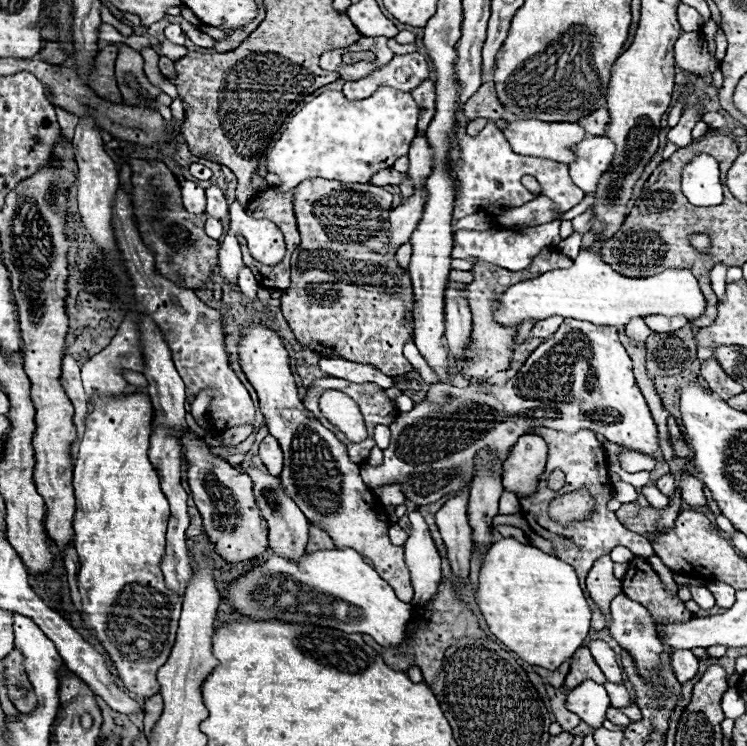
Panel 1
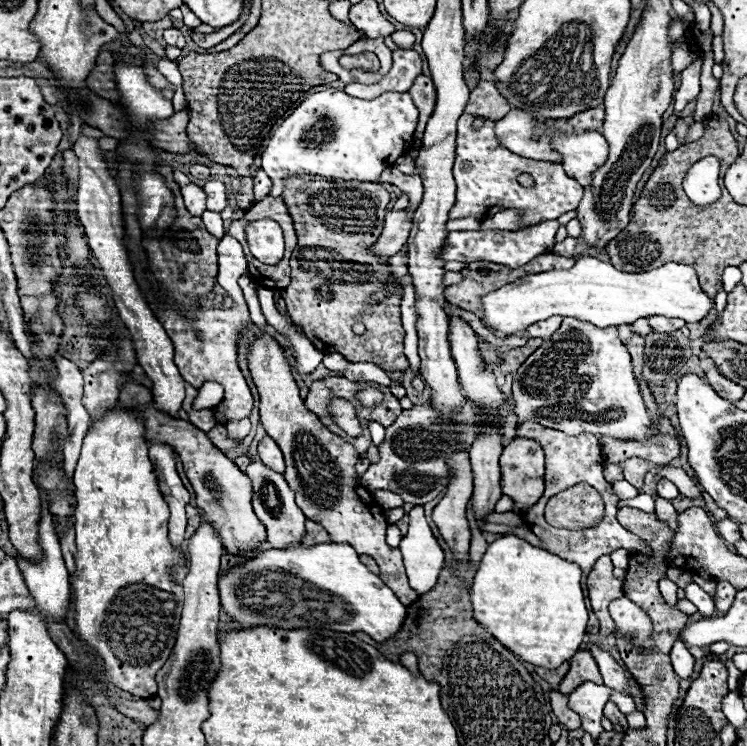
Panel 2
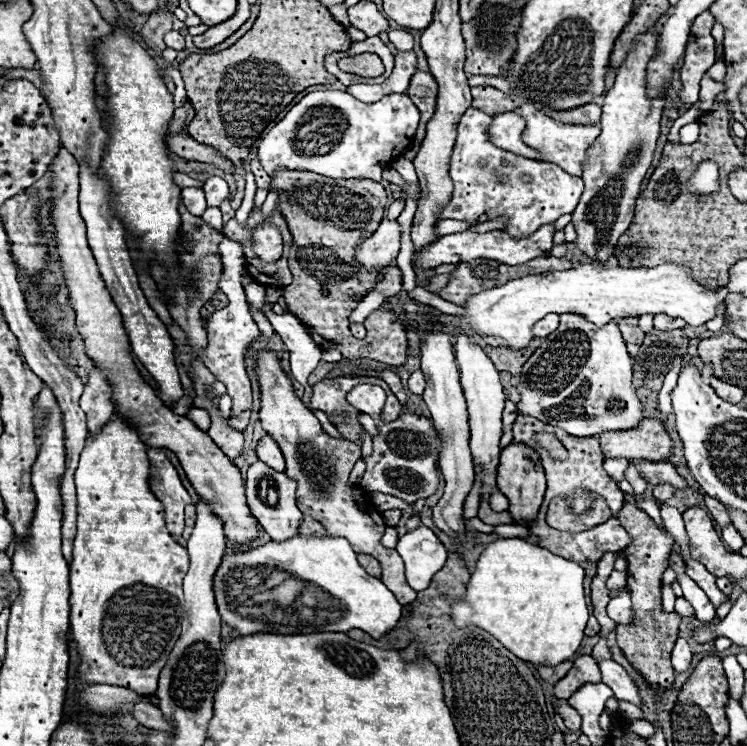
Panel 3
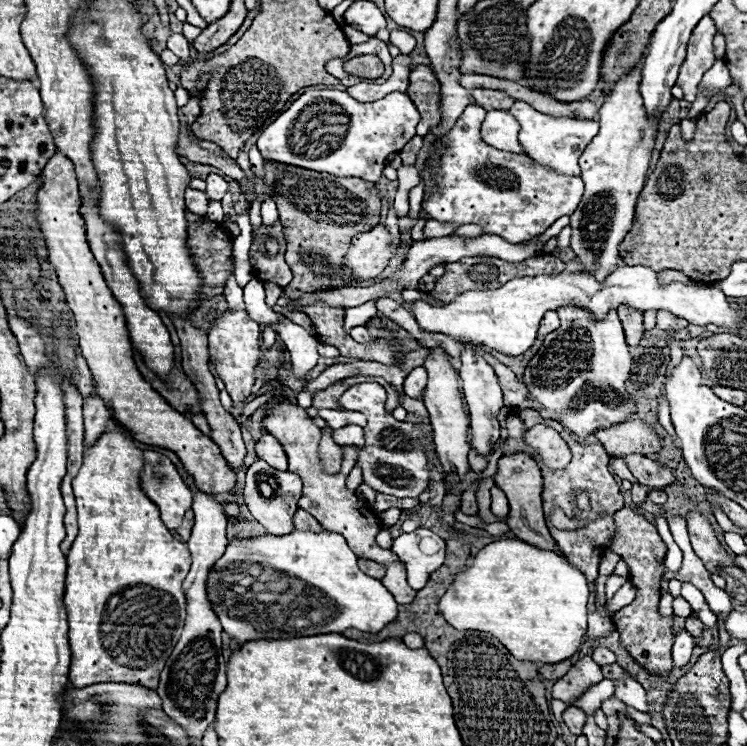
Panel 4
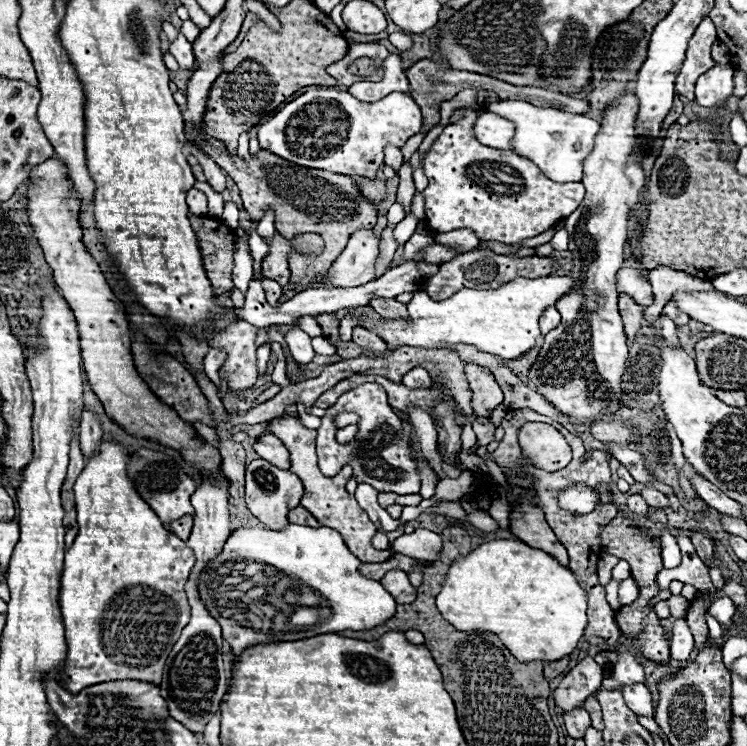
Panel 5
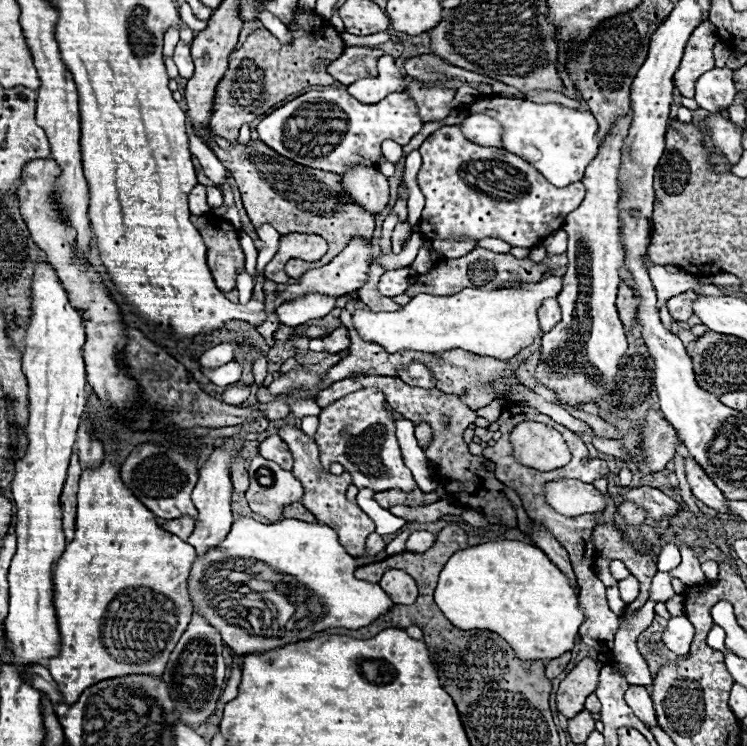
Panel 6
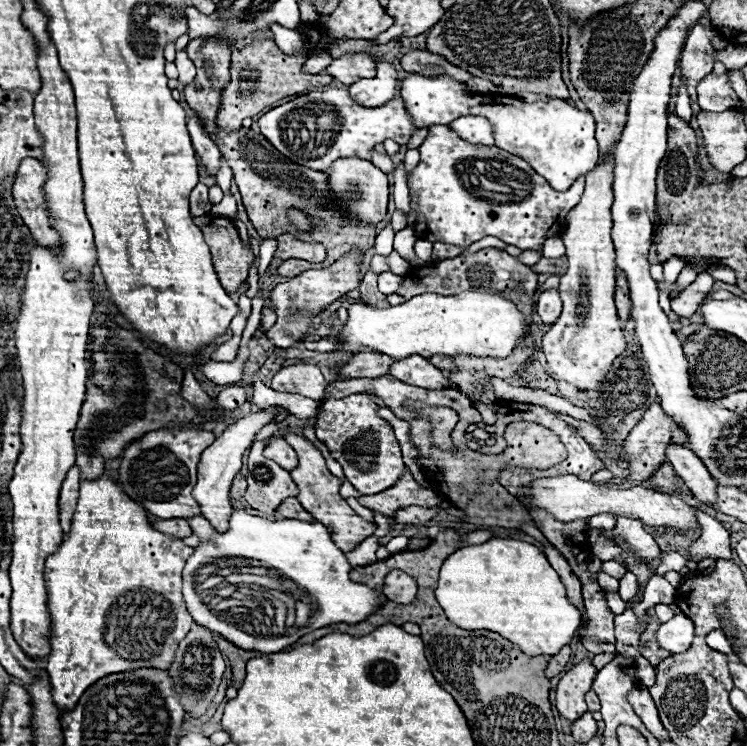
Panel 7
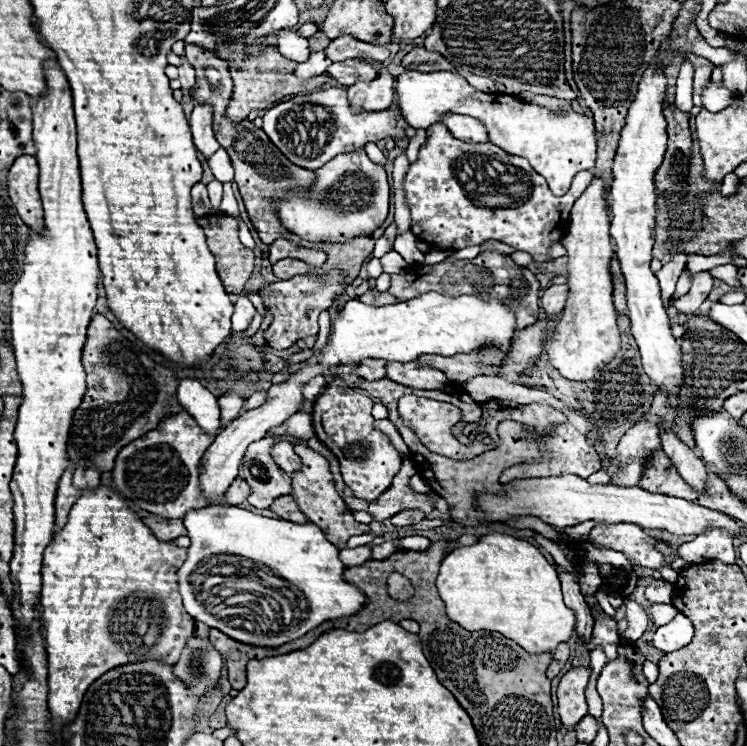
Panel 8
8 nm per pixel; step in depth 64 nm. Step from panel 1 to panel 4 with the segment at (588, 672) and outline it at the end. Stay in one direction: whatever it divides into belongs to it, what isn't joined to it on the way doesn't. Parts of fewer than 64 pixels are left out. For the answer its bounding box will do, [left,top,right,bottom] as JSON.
[552,656,602,704]

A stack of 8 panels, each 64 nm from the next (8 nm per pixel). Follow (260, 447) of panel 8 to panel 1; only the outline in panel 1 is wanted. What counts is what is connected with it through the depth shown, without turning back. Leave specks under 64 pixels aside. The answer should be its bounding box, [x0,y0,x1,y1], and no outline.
[248,468,310,560]

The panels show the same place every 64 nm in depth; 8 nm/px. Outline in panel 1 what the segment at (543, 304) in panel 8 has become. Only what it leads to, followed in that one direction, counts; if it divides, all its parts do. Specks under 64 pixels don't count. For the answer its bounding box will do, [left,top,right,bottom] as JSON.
[532,316,564,338]

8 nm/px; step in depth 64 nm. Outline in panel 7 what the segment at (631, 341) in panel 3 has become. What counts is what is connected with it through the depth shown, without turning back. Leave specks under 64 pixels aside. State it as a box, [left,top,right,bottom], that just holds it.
[616,270,632,322]

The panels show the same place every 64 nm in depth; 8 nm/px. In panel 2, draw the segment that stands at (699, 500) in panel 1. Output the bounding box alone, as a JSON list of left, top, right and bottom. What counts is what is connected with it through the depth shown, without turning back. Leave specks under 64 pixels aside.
[660,466,702,500]

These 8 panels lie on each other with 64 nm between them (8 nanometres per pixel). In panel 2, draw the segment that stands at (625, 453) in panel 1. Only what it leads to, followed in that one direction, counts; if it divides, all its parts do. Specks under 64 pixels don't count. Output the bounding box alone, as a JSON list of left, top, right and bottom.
[620,458,652,490]

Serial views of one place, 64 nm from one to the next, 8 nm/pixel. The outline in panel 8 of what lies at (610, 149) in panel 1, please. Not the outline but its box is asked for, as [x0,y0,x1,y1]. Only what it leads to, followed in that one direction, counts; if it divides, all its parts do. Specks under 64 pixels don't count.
[396,70,596,196]

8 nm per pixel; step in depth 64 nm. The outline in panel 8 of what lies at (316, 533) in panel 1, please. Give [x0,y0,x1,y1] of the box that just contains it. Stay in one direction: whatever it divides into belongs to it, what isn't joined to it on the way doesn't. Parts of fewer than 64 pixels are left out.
[270,496,308,522]

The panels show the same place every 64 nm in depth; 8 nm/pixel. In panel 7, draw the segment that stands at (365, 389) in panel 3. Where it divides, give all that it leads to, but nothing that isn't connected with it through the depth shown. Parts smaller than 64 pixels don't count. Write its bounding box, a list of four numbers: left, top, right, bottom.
[316,392,406,494]

